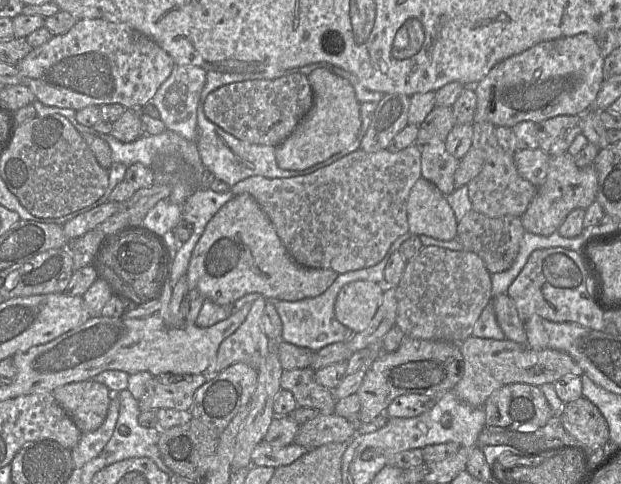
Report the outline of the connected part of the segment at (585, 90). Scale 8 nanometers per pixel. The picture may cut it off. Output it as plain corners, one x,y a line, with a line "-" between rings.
577,34
544,41
524,52
508,57
495,65
489,73
473,87
477,95
477,106
473,123
489,122
495,127
513,127
522,121
540,123
561,115
583,115
591,110
604,81
605,57
596,42
588,34

